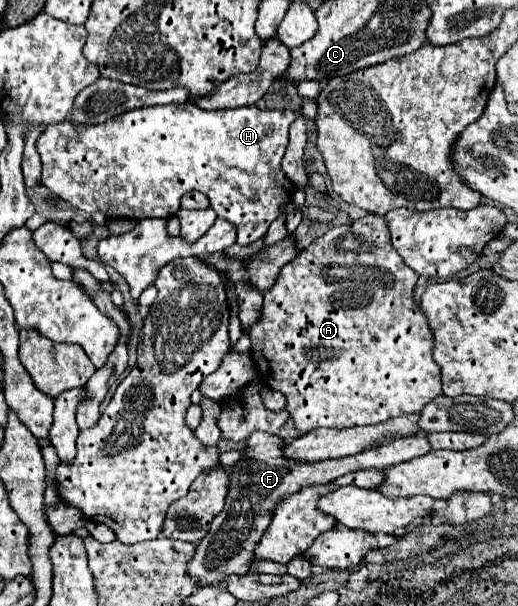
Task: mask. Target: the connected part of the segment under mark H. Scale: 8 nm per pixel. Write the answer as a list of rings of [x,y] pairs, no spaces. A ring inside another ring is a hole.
[[[181,103],[181,105],[157,105],[157,107],[141,107],[141,109],[133,109],[133,111],[127,111],[123,115],[117,115],[109,121],[105,121],[103,125],[75,125],[71,121],[63,121],[63,123],[57,123],[57,125],[47,125],[47,129],[39,135],[37,139],[37,151],[41,155],[41,161],[43,161],[43,175],[41,175],[41,183],[51,191],[55,193],[57,197],[65,199],[67,203],[71,203],[73,207],[93,215],[95,211],[101,211],[105,213],[107,217],[131,217],[131,219],[147,219],[147,217],[173,217],[179,209],[179,203],[181,203],[181,197],[195,189],[195,191],[201,191],[209,197],[211,201],[211,207],[215,209],[215,213],[219,217],[225,217],[227,221],[231,221],[237,229],[237,243],[239,245],[249,245],[253,241],[257,241],[261,235],[267,233],[271,221],[275,221],[275,217],[279,217],[281,213],[281,205],[291,199],[291,193],[293,193],[293,183],[283,175],[281,171],[281,159],[287,151],[287,145],[289,145],[289,125],[297,119],[297,113],[291,111],[291,109],[259,109],[257,105],[251,105],[251,107],[241,107],[241,109],[231,109],[231,111],[203,111],[199,109],[195,103]]]

